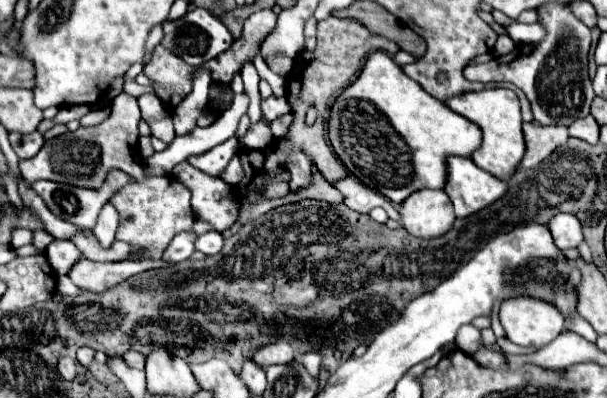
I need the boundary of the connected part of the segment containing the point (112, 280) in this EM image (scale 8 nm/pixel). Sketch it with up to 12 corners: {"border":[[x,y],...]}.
{"border":[[80,259],[68,277],[100,293],[136,273],[166,267],[158,261],[98,263]]}

